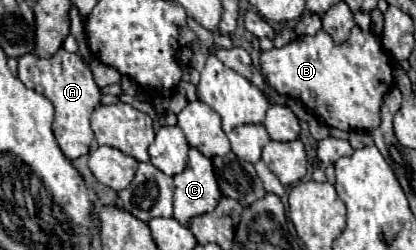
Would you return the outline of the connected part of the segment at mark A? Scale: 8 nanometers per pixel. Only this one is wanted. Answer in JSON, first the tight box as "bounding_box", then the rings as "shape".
{"bounding_box":[18,48,100,160],"shape":[[[60,48],[50,58],[40,58],[36,54],[26,54],[18,60],[18,78],[22,84],[38,94],[44,94],[54,104],[54,136],[68,160],[76,160],[88,154],[90,144],[94,140],[94,132],[90,128],[90,116],[96,106],[100,106],[100,88],[94,82],[90,68],[78,54],[70,54]]]}

